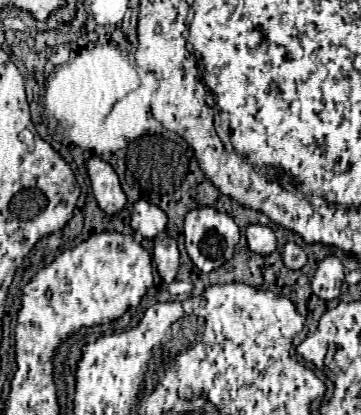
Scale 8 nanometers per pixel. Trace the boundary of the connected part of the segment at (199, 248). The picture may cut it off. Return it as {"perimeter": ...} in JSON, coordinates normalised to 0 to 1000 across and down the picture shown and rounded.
{"perimeter":[[[537,501],[515,516],[510,530],[510,569],[515,569],[515,607],[560,655],[587,655],[609,646],[632,622],[643,622],[648,598],[665,573],[665,554],[632,516],[604,511],[598,501]]]}

